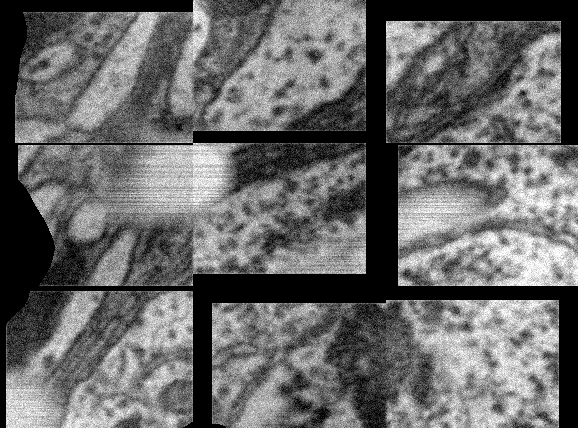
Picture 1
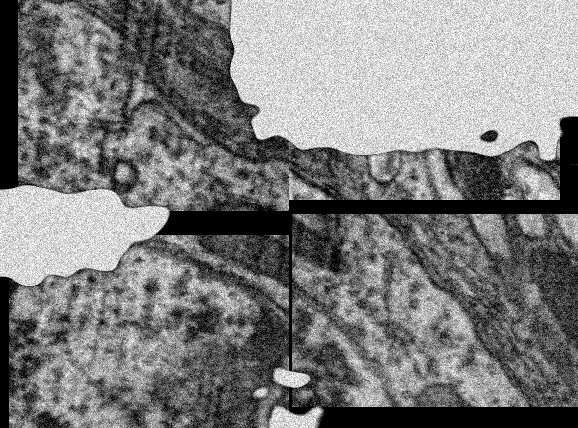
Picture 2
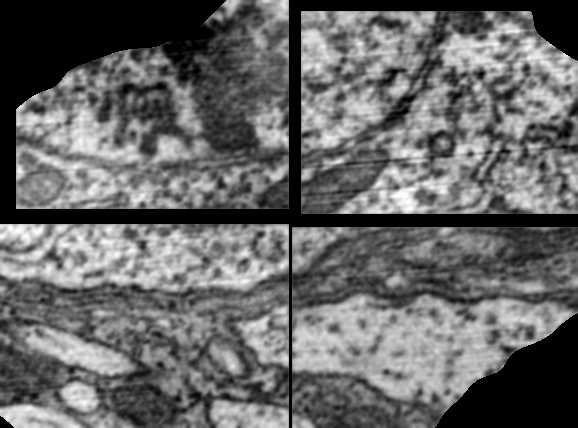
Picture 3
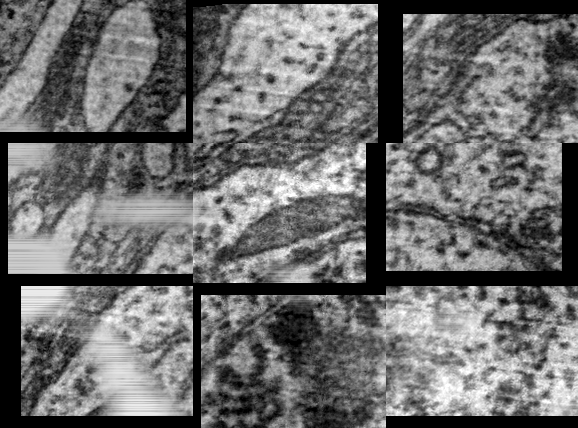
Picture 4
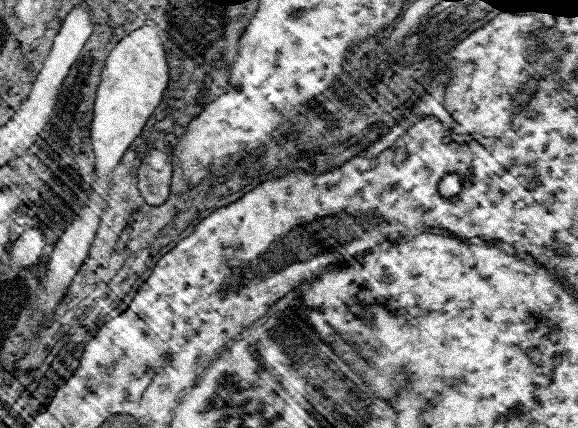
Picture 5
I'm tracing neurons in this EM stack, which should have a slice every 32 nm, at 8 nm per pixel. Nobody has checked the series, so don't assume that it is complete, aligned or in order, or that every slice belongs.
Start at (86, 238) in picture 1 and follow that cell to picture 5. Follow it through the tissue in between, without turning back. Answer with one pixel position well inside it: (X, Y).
(26, 250)

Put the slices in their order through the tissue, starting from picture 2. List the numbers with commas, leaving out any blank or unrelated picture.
2, 5, 4, 3, 1

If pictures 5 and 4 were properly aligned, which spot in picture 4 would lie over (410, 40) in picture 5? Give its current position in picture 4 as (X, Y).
(428, 44)

